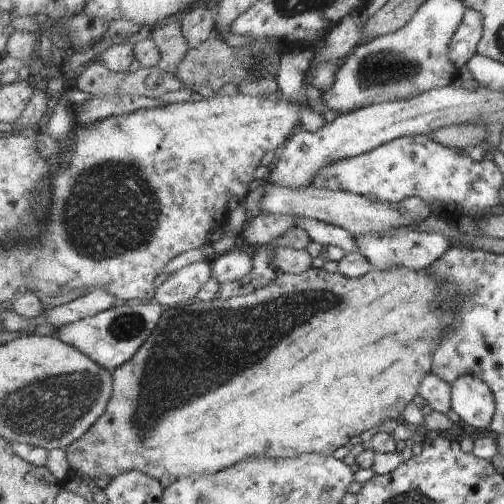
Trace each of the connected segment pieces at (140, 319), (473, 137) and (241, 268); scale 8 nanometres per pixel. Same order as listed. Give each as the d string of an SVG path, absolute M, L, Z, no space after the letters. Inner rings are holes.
M130 302L125 303L125 306L118 304L92 317L59 328L55 336L65 341L66 344L74 345L92 360L114 372L123 364L130 362L147 343L147 340L155 334L159 322L163 319L165 309L157 302L151 302L151 304Z
M465 124L436 130L429 136L442 146L468 152L473 146L483 145L487 132L484 127Z
M238 244L223 255L214 256L210 260L212 277L221 285L240 279L245 279L253 271L252 258L240 249Z

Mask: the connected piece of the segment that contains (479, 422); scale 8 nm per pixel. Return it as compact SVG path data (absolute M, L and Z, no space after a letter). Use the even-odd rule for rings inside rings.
M465 374L452 385L452 408L468 430L489 430L496 414L496 400L485 381Z

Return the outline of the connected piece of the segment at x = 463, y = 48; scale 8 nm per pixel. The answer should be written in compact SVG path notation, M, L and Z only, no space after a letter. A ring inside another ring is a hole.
M468 8L464 22L459 26L448 49L450 62L457 69L466 66L476 56L483 32L483 18L479 12Z

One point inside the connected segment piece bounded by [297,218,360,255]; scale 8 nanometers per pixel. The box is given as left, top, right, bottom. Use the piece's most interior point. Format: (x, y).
(324, 234)

